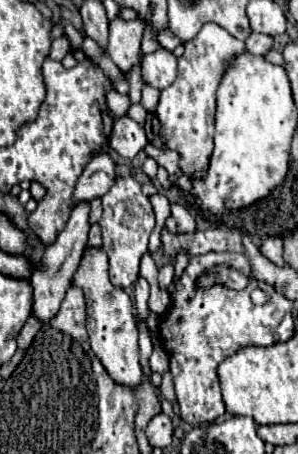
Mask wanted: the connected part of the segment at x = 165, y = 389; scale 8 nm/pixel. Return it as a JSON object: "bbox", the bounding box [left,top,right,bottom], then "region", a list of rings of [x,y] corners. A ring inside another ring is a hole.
{"bbox":[159,369,176,404],"region":[[[169,369],[162,375],[162,383],[159,387],[162,396],[172,404],[176,401],[176,394],[173,384],[173,376]]]}

